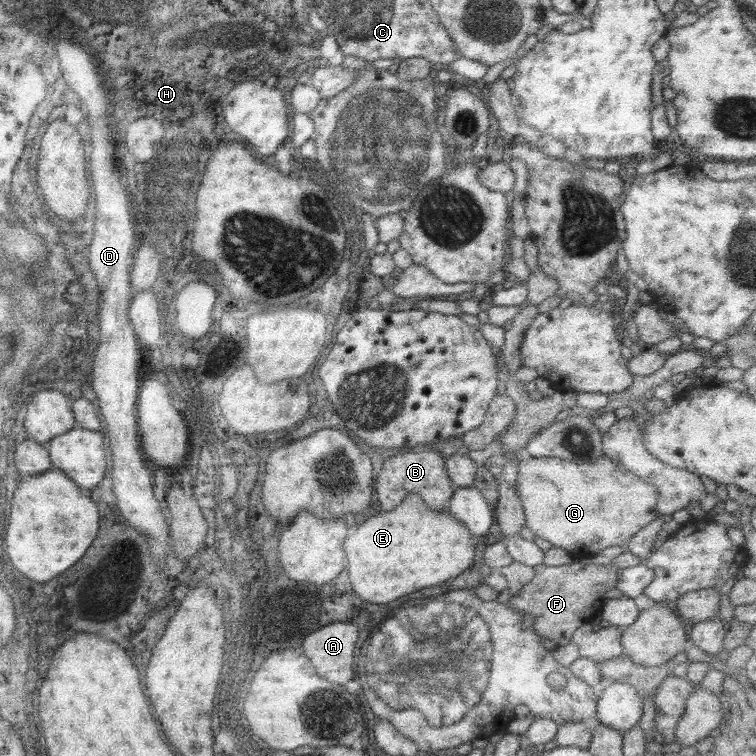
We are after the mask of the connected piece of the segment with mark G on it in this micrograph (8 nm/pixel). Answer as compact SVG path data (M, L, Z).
M601 456L589 462L571 462L560 458L533 458L518 462L516 490L525 527L534 536L565 550L573 560L589 558L596 552L612 546L624 545L638 530L655 520L657 491L651 483L639 480L634 474Z

